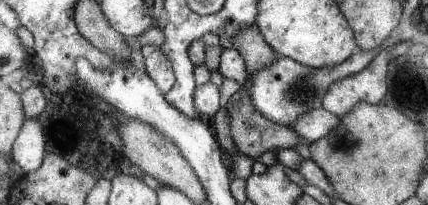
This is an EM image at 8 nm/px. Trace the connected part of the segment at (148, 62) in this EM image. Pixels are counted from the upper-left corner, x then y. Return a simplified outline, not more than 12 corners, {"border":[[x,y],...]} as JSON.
{"border":[[161,47],[141,49],[144,69],[166,93],[176,82]]}

